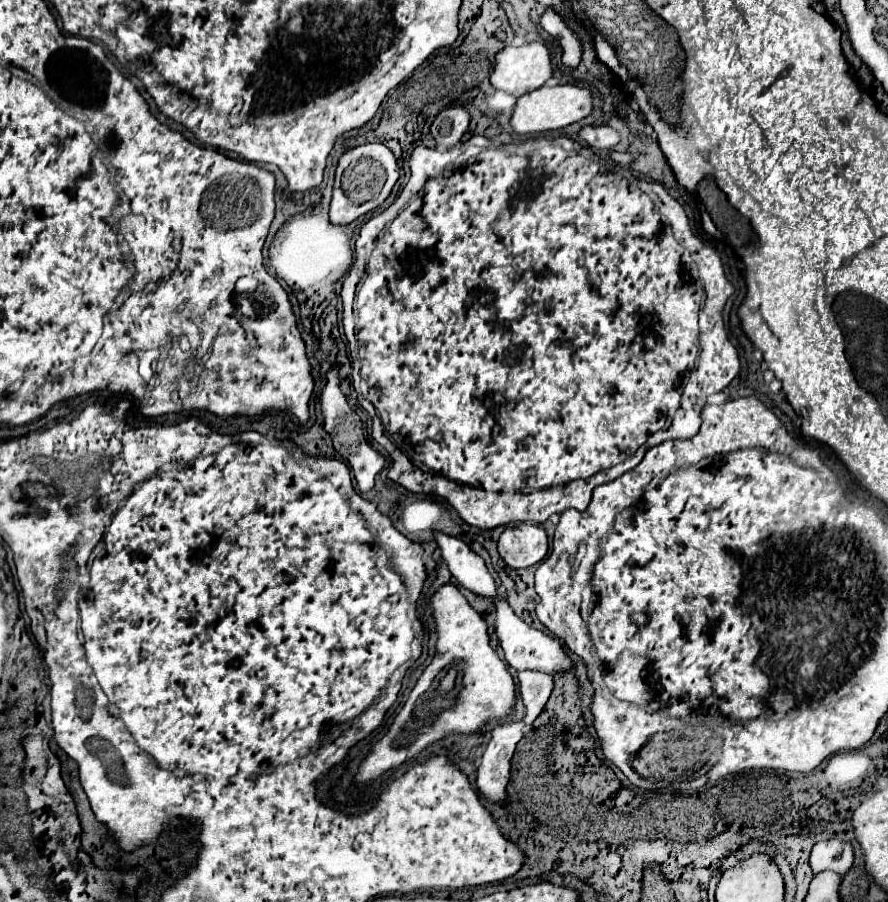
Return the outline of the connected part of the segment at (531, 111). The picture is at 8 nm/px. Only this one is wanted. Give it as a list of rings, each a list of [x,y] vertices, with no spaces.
[[[541,86],[533,92],[523,94],[511,114],[511,128],[517,134],[533,134],[545,130],[557,130],[585,118],[591,112],[591,92],[579,86]]]

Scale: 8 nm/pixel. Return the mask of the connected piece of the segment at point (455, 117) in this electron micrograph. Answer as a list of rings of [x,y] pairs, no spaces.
[[[459,106],[445,108],[435,116],[431,124],[431,136],[435,138],[437,144],[453,148],[467,132],[467,126],[469,126],[469,114],[463,108]]]

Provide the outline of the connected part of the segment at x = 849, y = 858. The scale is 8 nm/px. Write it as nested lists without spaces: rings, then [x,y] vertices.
[[[823,840],[813,846],[809,856],[809,866],[813,874],[819,872],[837,872],[841,878],[853,866],[853,848],[841,840]]]

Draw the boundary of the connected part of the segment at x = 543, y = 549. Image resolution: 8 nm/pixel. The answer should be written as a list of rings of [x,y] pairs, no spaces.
[[[517,524],[505,528],[499,538],[499,554],[507,566],[519,570],[541,562],[547,554],[547,534],[537,524]]]

